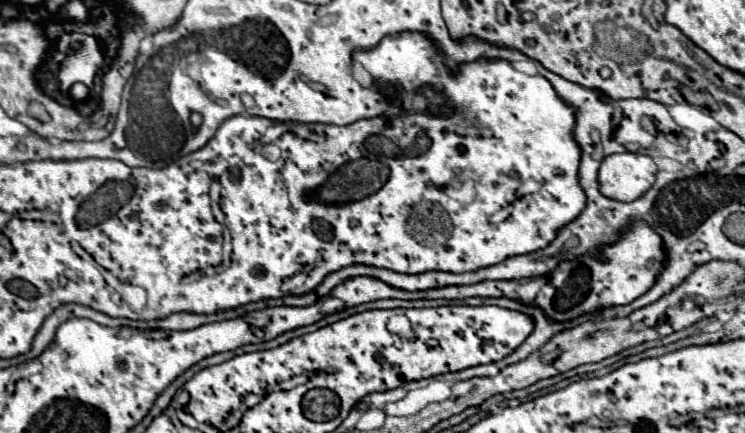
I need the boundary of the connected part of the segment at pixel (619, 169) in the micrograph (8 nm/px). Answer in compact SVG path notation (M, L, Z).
M609 155L599 167L599 191L615 201L635 201L655 183L657 165L649 155Z

